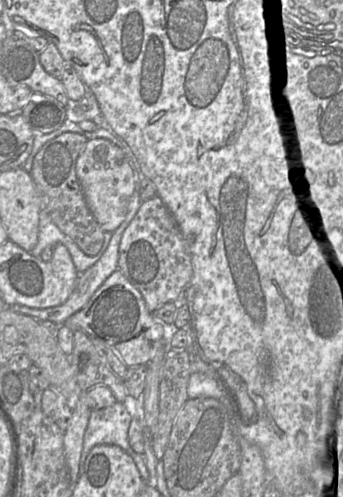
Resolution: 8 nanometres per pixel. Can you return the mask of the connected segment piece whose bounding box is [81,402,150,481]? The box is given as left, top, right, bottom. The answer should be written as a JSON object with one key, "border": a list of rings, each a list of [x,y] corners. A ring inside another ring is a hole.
{"border":[[[115,402],[107,408],[92,410],[84,434],[81,466],[95,446],[117,445],[133,458],[141,477],[147,481],[150,474],[144,458],[132,449],[128,441],[131,421],[132,416],[121,402]]]}

